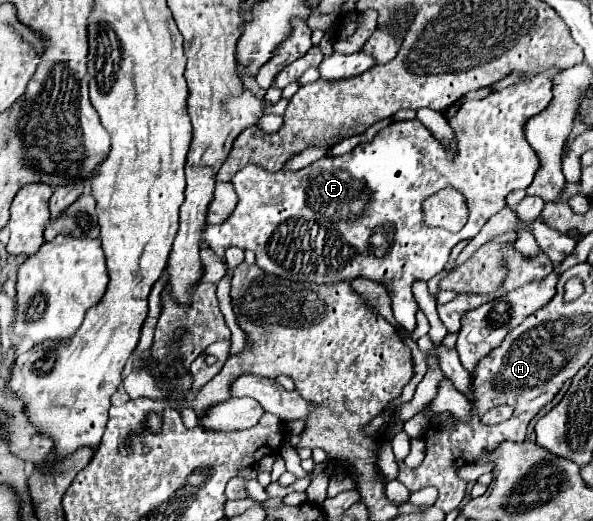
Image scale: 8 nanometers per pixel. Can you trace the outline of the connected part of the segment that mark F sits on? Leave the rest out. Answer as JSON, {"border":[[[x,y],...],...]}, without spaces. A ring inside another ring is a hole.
{"border":[[[549,68],[537,74],[531,82],[491,92],[483,100],[465,100],[455,116],[449,118],[449,126],[453,128],[457,142],[455,152],[449,152],[447,146],[419,120],[407,120],[389,124],[389,128],[383,128],[371,142],[359,144],[343,156],[321,158],[297,172],[267,172],[263,166],[247,164],[231,180],[239,196],[237,208],[219,226],[207,224],[201,236],[217,256],[223,256],[231,246],[253,250],[261,270],[295,282],[335,284],[353,278],[379,280],[391,292],[395,320],[407,332],[413,332],[415,312],[419,306],[411,294],[411,284],[415,280],[429,280],[441,272],[449,260],[451,248],[465,238],[473,238],[493,214],[507,206],[505,196],[513,190],[527,188],[539,170],[541,162],[523,136],[523,124],[551,104],[553,78],[557,74],[559,68]],[[445,186],[461,190],[469,204],[469,222],[463,232],[457,234],[451,234],[445,228],[423,226],[421,202]]]}

